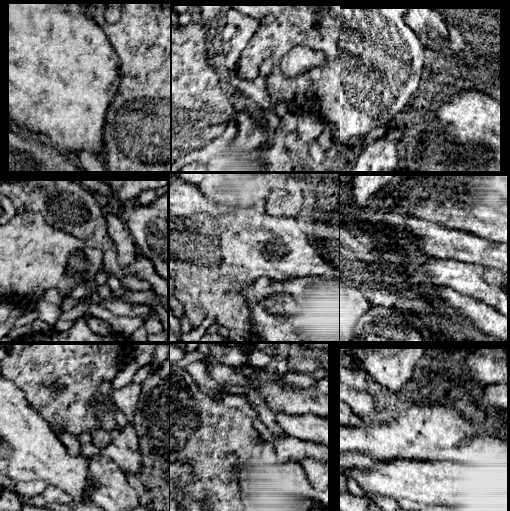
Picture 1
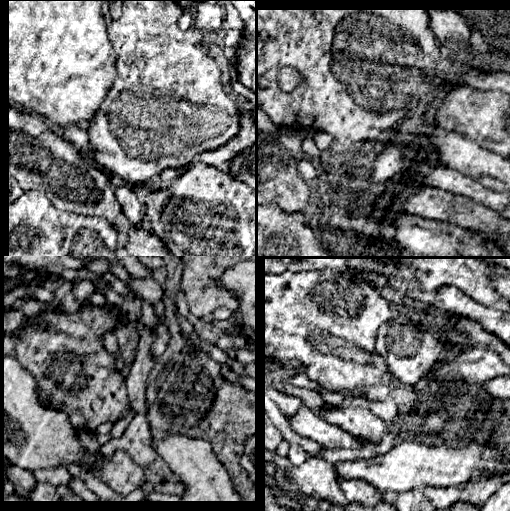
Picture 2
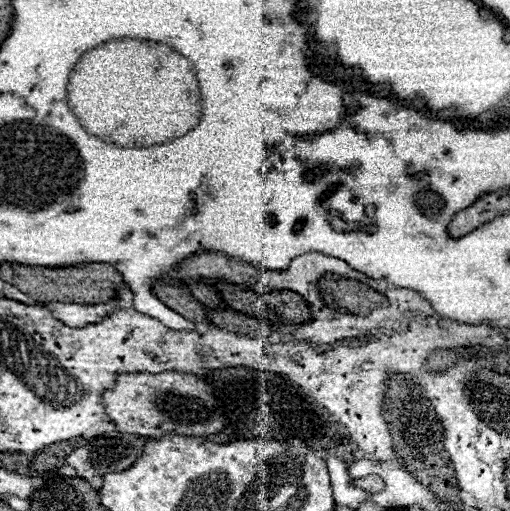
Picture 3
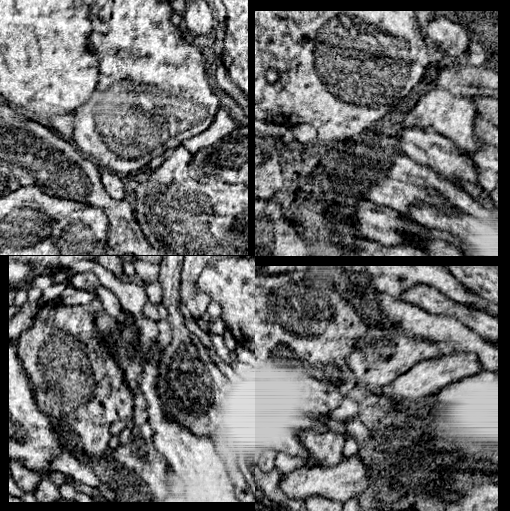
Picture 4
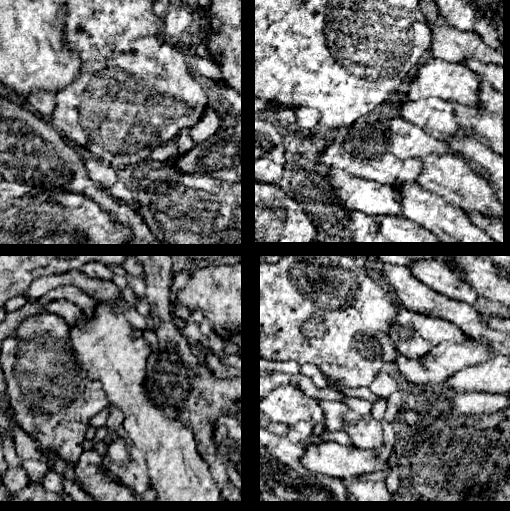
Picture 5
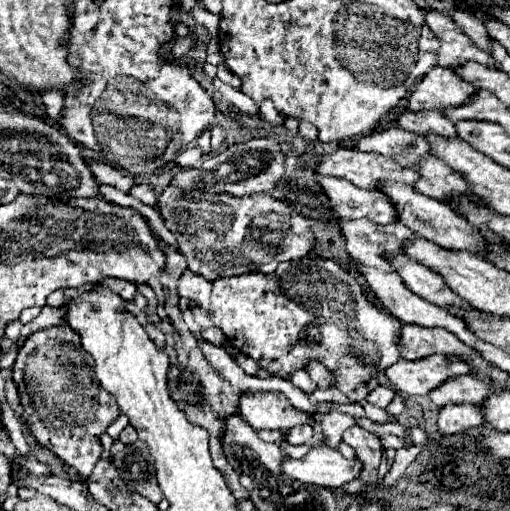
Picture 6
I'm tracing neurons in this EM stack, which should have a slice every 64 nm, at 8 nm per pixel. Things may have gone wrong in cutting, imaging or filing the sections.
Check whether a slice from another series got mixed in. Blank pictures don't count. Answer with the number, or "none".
3

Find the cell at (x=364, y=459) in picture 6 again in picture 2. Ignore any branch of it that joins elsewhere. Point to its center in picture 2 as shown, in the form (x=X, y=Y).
(x=361, y=423)

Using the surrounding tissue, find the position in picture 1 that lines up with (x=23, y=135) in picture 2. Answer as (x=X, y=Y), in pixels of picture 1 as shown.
(x=27, y=149)

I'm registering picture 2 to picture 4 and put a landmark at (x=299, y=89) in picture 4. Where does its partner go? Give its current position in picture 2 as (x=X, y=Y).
(x=317, y=90)

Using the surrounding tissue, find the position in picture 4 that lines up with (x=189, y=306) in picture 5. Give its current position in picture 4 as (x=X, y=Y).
(x=204, y=303)

